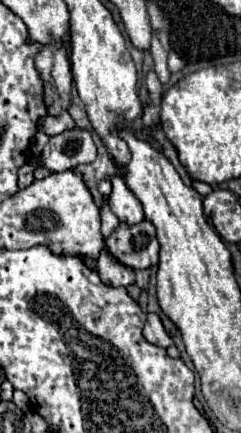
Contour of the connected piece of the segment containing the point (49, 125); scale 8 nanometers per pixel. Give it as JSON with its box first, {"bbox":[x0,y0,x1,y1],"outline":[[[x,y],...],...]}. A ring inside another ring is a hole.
{"bbox":[42,110,76,136],"outline":[[[64,110],[64,114],[58,114],[58,116],[44,116],[42,120],[42,130],[48,134],[48,136],[56,136],[68,128],[74,128],[76,122],[72,120],[72,116]]]}

